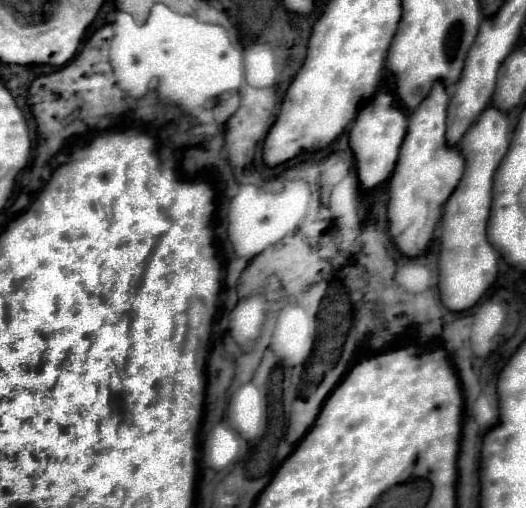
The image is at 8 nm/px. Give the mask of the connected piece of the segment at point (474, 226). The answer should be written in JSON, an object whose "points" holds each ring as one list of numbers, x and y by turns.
{"points":[[489,105,461,141,461,151,465,155,465,173,459,181,461,187,457,187,445,203,437,231,441,241,439,293,443,305,451,311,471,309,497,277,497,251,489,245,485,229,491,209,493,175,503,155,507,153,507,147,509,147,507,113]]}

